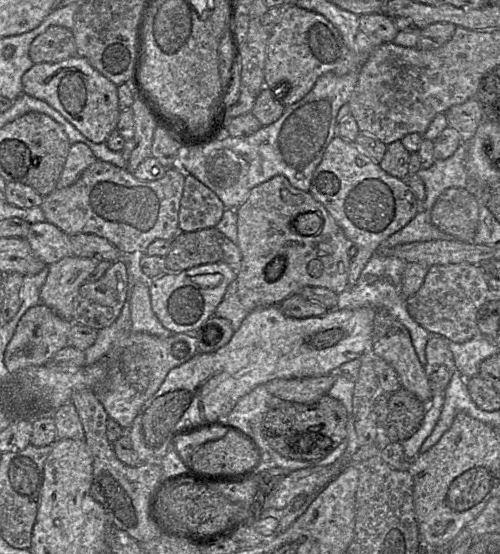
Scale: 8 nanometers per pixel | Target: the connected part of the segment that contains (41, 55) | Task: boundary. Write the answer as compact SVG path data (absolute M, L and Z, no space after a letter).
M61 26L47 28L35 37L29 47L29 57L34 63L56 63L76 55L72 29Z

